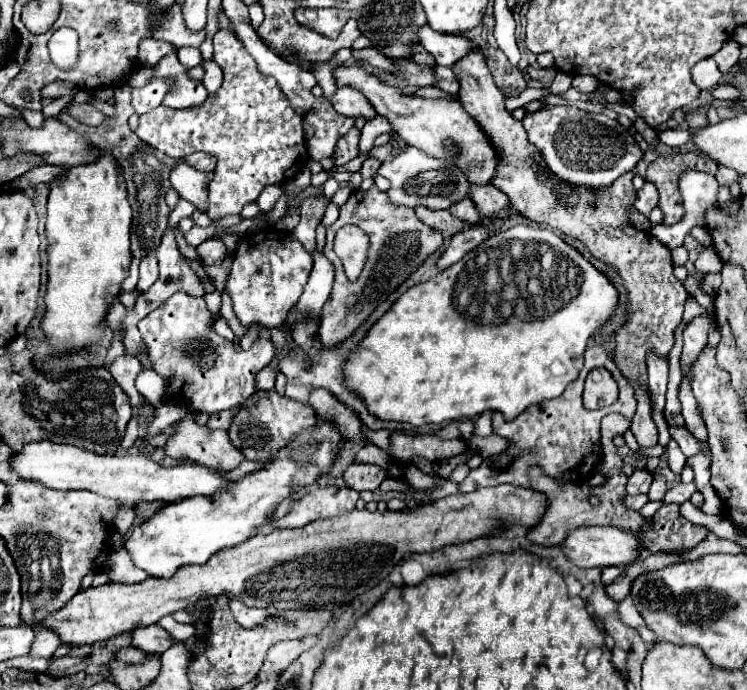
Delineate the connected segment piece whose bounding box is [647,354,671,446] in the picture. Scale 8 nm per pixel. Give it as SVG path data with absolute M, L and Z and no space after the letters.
M647 356L647 374L649 374L649 398L653 404L653 422L659 430L659 444L667 446L669 442L669 424L665 420L665 390L667 390L667 360L659 356Z

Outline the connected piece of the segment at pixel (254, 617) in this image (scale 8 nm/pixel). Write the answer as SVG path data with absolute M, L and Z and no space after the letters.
M231 602L231 610L233 610L235 620L245 628L263 624L269 616L269 612L265 608L247 608L243 602Z

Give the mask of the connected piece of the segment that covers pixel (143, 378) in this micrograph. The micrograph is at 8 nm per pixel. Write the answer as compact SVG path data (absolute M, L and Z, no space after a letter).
M143 368L137 374L137 390L153 404L159 406L163 402L163 392L165 392L165 380L161 380L151 368Z

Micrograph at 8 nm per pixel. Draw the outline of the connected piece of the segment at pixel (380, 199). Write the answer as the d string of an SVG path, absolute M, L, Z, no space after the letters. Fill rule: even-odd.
M371 186L367 192L353 192L351 198L339 208L339 218L333 226L327 228L327 244L325 244L325 256L335 266L335 282L333 292L323 308L321 324L317 332L317 340L323 348L335 348L341 344L341 340L347 340L351 334L357 332L357 328L373 314L373 310L387 300L435 250L443 246L441 232L435 232L435 228L423 224L411 208L393 206L387 200L387 194L377 190L377 186ZM341 226L359 226L369 236L369 256L365 262L363 272L355 282L347 280L343 266L339 264L339 258L333 252L333 236Z

